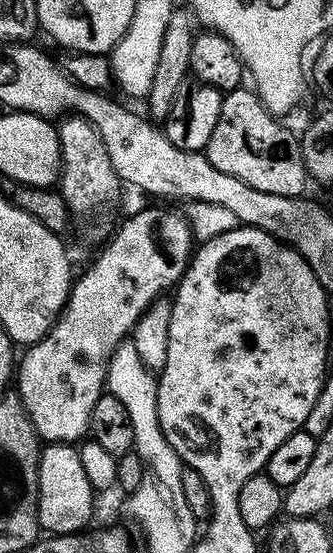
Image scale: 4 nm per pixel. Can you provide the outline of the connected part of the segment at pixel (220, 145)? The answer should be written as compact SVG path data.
M253 89L231 90L222 99L220 120L216 120L216 129L213 130L204 151L206 159L216 168L220 168L220 172L228 172L228 176L236 176L236 180L244 180L244 184L252 184L252 188L260 188L260 192L272 192L272 196L289 198L303 197L307 193L308 175L302 144L299 135L293 134L282 122L285 121L279 120L271 114L268 107L263 106L262 99Z

